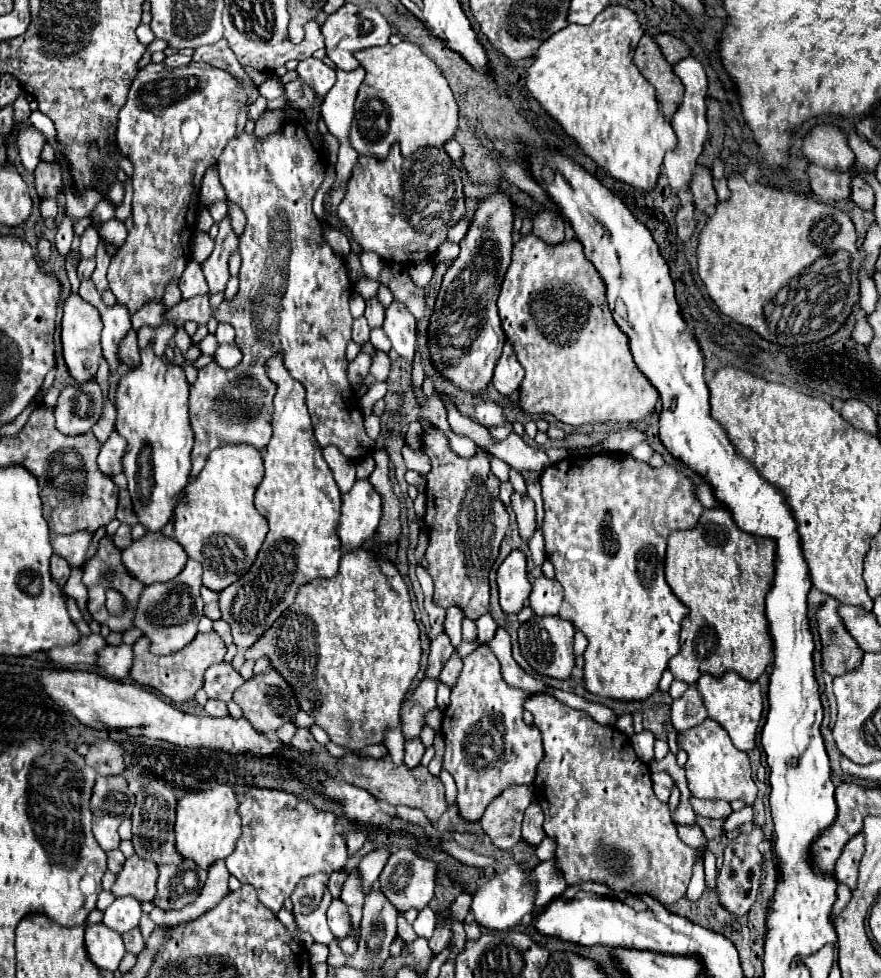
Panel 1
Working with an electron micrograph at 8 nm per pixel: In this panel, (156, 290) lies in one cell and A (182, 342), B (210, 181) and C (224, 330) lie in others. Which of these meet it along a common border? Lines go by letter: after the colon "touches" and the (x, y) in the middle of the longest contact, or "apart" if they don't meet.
A: apart
B: touches (200, 185)
C: apart

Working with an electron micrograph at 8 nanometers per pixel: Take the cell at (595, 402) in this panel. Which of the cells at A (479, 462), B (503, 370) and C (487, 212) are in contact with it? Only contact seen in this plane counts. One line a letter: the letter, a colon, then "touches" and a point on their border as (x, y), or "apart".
A: apart
B: touches (518, 362)
C: touches (500, 291)

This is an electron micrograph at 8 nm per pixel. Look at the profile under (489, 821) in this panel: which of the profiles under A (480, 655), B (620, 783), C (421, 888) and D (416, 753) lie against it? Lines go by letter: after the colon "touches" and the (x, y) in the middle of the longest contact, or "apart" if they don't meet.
A: touches (500, 794)
B: touches (533, 792)
C: apart
D: apart

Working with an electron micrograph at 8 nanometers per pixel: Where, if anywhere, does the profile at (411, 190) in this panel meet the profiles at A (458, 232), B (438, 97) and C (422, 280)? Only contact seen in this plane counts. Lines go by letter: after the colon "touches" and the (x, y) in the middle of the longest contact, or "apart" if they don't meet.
A: touches (452, 227)
B: touches (388, 153)
C: touches (419, 261)

